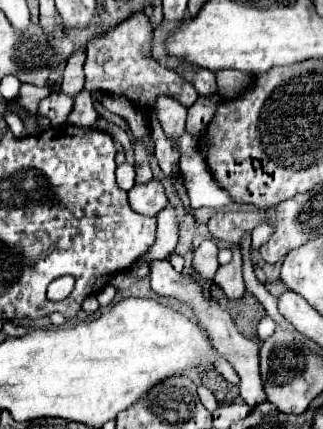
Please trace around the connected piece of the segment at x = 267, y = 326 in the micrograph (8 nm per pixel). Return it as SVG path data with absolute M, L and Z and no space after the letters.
M264 317L264 319L258 323L258 331L256 331L256 335L258 335L260 341L264 341L264 339L268 339L270 333L274 333L274 329L276 329L274 321L272 321L270 317Z

